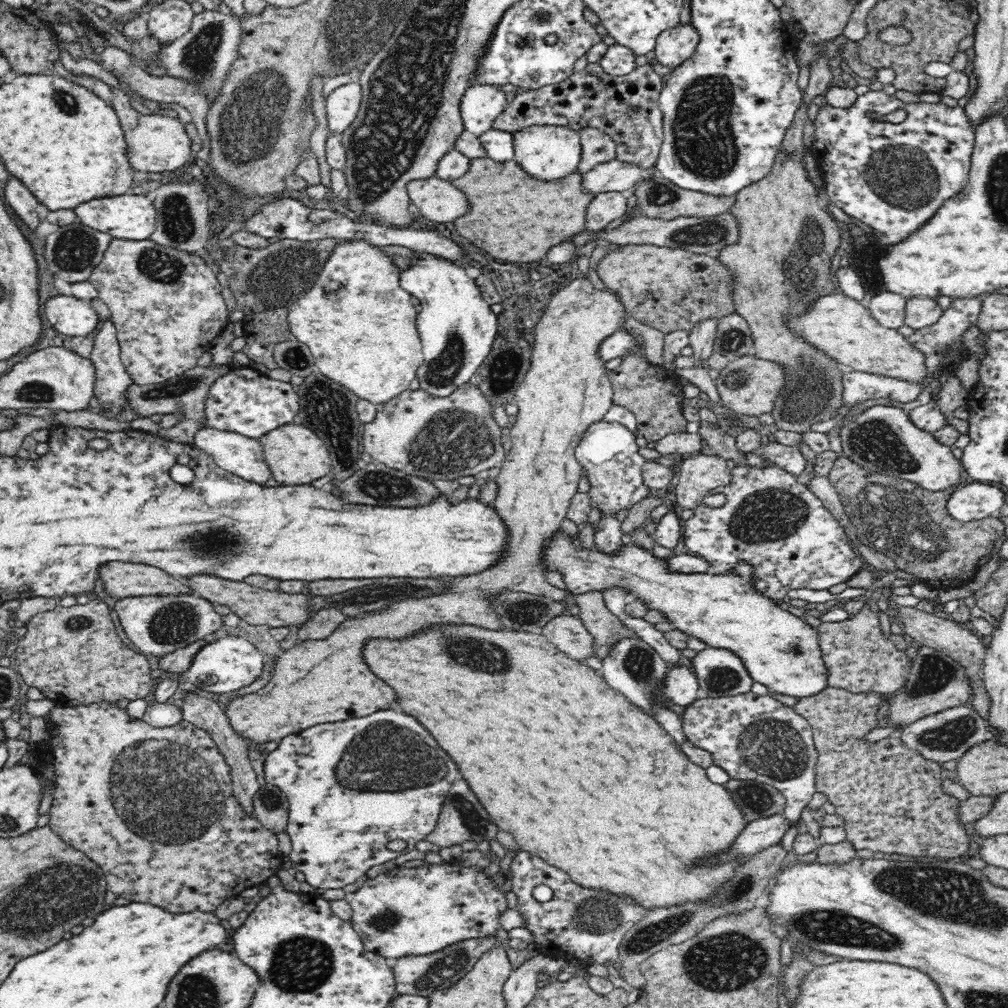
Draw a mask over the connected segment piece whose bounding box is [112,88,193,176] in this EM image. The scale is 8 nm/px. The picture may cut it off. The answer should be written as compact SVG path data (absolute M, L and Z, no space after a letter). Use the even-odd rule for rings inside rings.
M112 88L112 91L114 91L112 107L123 130L125 155L134 174L142 176L149 172L161 173L168 172L168 170L181 170L184 164L191 160L190 156L193 154L190 151L192 141L186 135L182 123L156 113L150 115L141 114L130 105L129 98L125 93L114 88Z

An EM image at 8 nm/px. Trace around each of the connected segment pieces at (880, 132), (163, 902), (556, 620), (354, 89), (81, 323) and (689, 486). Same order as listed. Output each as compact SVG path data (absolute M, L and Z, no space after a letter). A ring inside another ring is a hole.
M874 86L871 91L858 95L848 108L824 104L813 124L815 142L810 155L817 161L829 200L847 215L866 224L870 231L865 236L871 242L894 244L902 241L930 219L944 201L958 194L969 179L975 133L969 127L962 106L947 106L940 101L904 103ZM896 108L904 108L907 112L907 118L902 123L893 124L878 119Z
M100 702L100 704L90 704L90 706L77 706L77 705L55 705L52 714L50 714L50 719L53 722L54 732L52 734L52 742L55 748L53 749L53 768L55 769L55 789L53 792L53 804L50 808L50 820L49 827L52 829L52 832L63 840L68 846L71 846L74 850L79 850L83 852L92 862L95 862L102 873L104 873L104 879L108 884L108 888L117 894L117 896L122 896L129 900L129 902L147 902L152 903L153 905L164 907L164 910L176 914L180 913L189 913L195 910L202 911L214 911L217 906L220 906L220 903L230 897L238 897L240 892L248 887L257 887L261 883L265 883L265 880L268 880L270 876L276 875L276 872L280 870L280 863L282 862L283 855L278 851L278 839L277 834L274 834L271 830L268 830L261 822L258 822L256 819L250 819L242 807L238 805L238 801L233 796L233 779L232 779L232 770L230 764L225 760L224 756L221 755L219 747L215 744L215 740L211 738L211 735L208 731L200 728L198 725L192 724L187 720L182 719L178 724L174 726L167 726L163 729L159 729L153 726L150 726L148 723L145 723L143 719L131 719L126 714L124 709L118 709L116 702Z
M564 613L553 616L542 627L541 634L572 659L590 662L593 658L593 638L577 616Z
M347 83L335 88L326 99L326 112L330 132L340 134L358 114L363 97L361 85Z
M54 296L44 304L44 314L50 325L64 338L87 336L99 322L89 300L74 296Z
M698 452L684 456L677 479L675 493L679 510L694 510L703 504L702 499L711 490L730 482L731 469L718 455Z

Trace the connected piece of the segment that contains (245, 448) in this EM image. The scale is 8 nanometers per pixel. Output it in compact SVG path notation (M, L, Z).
M204 426L194 433L192 444L209 454L220 468L234 473L244 480L262 484L271 478L270 469L264 460L260 440L248 438L237 432Z

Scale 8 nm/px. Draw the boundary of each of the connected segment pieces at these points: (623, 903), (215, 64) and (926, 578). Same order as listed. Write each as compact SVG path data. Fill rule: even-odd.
M520 850L510 862L508 889L516 896L514 908L525 924L523 927L532 935L531 943L537 946L538 952L564 958L574 967L586 968L594 962L606 968L620 964L620 944L626 932L648 914L648 907L640 905L634 897L580 886L566 872L528 851ZM540 884L553 892L546 902L539 902L532 895Z
M204 9L193 16L193 21L186 34L167 47L159 49L157 62L165 75L183 80L186 84L193 84L195 90L206 99L211 107L218 100L228 80L232 64L239 60L242 42L244 42L242 25L236 15Z
M846 456L838 457L833 462L827 477L840 497L844 512L855 527L856 543L890 556L895 559L900 570L914 572L918 580L928 586L949 589L966 585L978 570L976 560L987 555L996 546L996 540L1005 534L1004 523L998 515L973 522L953 519L948 514L946 501L954 488L932 492L916 483L868 470Z

